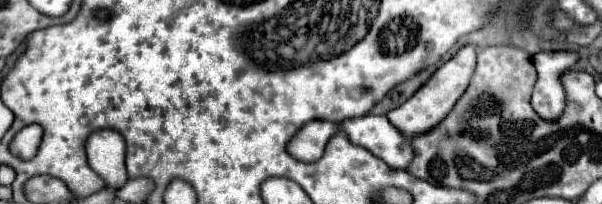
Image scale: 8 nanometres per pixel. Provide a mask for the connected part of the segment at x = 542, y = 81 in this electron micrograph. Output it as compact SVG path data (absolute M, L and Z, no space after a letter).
M538 52L532 56L532 62L538 70L532 106L542 118L558 120L558 116L564 110L564 90L560 84L560 76L566 68L572 68L578 62L578 52Z

